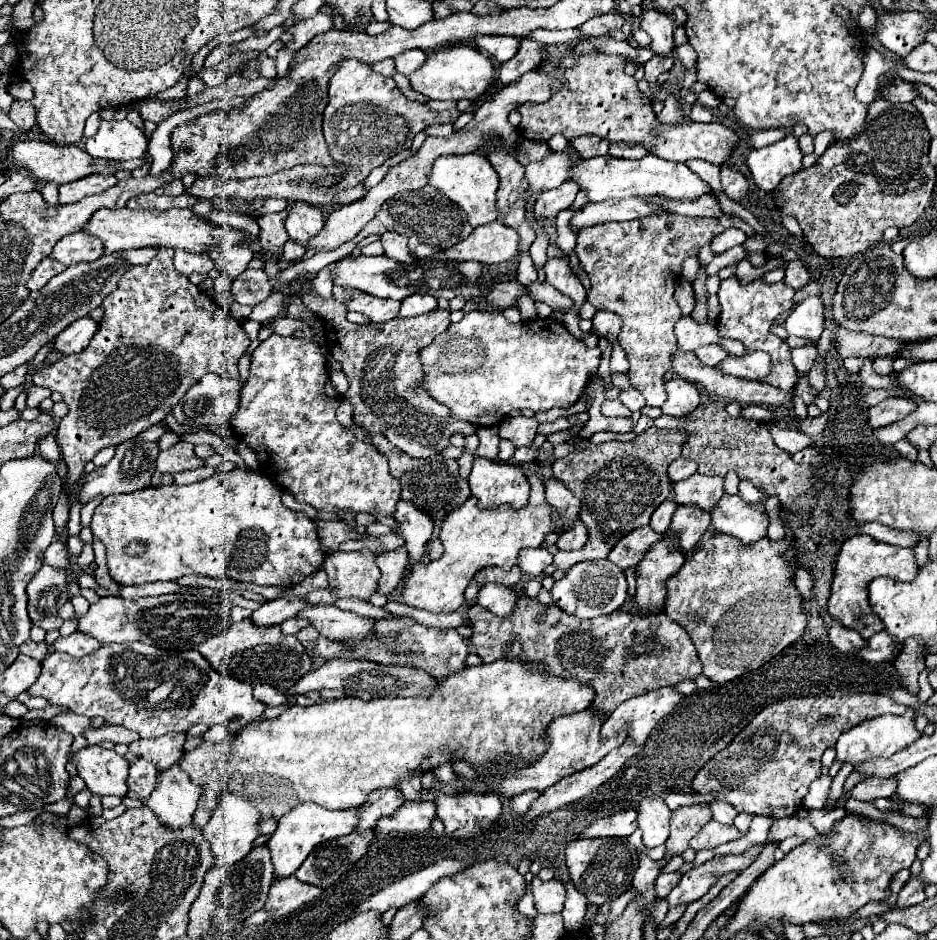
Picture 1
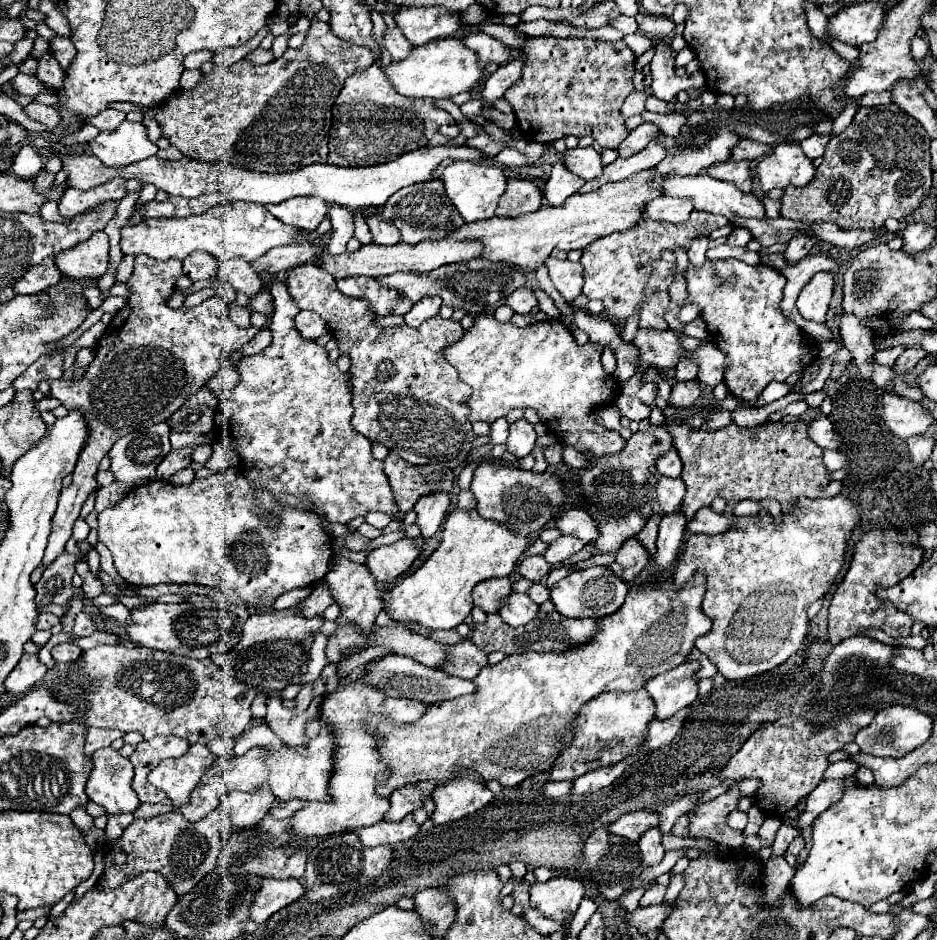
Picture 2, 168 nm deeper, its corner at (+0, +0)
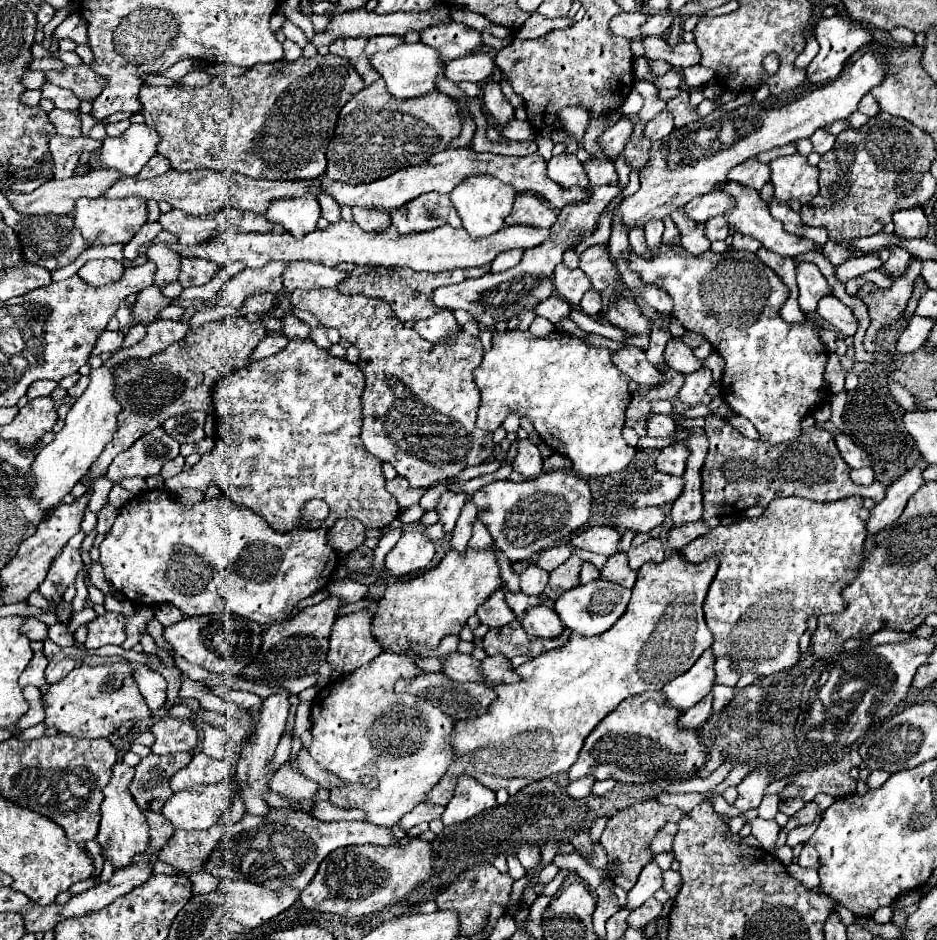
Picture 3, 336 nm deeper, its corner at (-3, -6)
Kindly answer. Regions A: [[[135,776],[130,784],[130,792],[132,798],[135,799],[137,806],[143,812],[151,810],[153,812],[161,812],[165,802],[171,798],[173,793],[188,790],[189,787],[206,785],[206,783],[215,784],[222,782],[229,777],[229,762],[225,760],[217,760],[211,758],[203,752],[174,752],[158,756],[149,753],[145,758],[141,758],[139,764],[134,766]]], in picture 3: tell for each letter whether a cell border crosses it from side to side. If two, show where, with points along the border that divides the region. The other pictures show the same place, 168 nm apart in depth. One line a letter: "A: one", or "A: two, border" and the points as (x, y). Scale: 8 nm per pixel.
A: two, border (192, 753), (190, 761), (177, 769), (169, 777), (169, 788), (173, 792)

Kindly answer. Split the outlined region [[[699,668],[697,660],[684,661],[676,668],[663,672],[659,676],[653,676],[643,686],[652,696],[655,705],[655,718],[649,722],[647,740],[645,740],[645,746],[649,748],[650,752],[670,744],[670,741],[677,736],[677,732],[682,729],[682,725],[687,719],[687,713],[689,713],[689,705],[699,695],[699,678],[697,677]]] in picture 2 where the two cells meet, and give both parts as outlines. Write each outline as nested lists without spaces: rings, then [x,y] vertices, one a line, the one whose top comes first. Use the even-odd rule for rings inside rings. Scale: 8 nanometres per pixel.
[[[697,660],[684,661],[676,668],[646,681],[643,687],[654,700],[656,718],[670,718],[696,700],[699,695],[699,668]]]
[[[689,707],[675,712],[673,716],[665,720],[659,720],[655,717],[654,720],[649,722],[645,746],[649,748],[650,752],[670,744],[670,741],[677,736],[677,732],[682,729],[682,725],[687,719],[687,713],[689,713]]]

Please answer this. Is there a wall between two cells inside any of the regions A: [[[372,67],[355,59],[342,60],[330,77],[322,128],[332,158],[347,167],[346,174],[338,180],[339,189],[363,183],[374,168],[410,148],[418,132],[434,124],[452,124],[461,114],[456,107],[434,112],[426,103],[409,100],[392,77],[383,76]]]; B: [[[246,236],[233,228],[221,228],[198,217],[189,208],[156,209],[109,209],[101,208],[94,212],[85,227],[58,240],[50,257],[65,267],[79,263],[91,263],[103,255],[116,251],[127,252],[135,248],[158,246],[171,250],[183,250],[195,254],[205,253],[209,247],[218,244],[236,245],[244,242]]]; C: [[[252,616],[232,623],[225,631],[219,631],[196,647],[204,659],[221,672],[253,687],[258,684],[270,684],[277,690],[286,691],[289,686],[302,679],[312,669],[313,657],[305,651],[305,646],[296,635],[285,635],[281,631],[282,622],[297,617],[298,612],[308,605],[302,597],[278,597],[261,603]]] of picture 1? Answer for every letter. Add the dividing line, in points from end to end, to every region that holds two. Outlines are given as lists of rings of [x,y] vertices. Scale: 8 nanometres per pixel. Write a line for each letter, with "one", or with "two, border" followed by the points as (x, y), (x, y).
A: one
B: two, border (81, 231), (84, 230), (96, 236), (103, 245), (104, 254)
C: two, border (249, 617), (258, 625), (280, 625)

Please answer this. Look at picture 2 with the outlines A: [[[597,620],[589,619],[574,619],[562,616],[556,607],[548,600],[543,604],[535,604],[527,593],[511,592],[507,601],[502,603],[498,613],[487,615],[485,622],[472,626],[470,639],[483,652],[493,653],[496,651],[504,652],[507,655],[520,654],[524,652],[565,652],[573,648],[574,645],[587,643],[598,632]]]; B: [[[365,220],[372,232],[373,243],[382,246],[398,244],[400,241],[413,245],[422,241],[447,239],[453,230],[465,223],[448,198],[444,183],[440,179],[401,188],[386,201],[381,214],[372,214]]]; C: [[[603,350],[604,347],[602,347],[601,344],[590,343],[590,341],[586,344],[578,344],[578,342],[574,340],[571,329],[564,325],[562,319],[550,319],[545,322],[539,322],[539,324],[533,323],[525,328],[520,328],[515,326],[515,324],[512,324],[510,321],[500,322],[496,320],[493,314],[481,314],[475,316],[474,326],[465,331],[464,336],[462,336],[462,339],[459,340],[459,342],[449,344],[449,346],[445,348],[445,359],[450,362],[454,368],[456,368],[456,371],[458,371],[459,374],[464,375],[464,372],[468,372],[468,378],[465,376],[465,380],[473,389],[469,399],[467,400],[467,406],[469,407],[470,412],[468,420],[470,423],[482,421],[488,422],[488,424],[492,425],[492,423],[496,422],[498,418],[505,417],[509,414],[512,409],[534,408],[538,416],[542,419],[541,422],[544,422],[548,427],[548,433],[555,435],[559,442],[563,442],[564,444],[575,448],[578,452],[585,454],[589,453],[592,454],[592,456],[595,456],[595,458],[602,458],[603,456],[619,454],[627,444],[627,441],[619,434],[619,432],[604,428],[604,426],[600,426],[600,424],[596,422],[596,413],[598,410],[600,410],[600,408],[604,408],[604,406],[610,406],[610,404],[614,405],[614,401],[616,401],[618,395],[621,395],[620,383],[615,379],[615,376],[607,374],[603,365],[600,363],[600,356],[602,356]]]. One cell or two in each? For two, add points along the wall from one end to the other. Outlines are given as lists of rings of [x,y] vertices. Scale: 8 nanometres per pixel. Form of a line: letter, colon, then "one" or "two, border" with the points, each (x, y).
A: two, border (540, 605), (537, 614), (522, 625), (509, 625), (496, 613)
B: two, border (381, 214), (384, 219), (397, 229), (401, 240)
C: one

